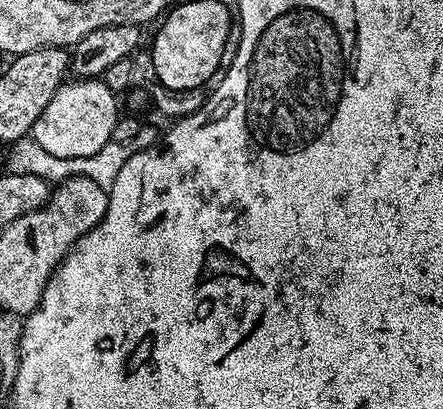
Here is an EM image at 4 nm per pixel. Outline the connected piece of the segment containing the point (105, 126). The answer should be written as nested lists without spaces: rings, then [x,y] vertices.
[[[84,77],[78,80],[75,80],[76,83],[72,84],[71,81],[63,84],[58,91],[56,91],[55,96],[50,99],[49,105],[42,114],[39,115],[38,121],[35,122],[35,125],[32,126],[30,135],[33,139],[33,142],[36,142],[38,146],[46,150],[46,153],[51,153],[56,157],[62,157],[63,159],[77,159],[80,156],[90,156],[93,153],[98,152],[98,150],[104,148],[108,142],[111,142],[114,127],[117,124],[117,121],[120,116],[120,109],[118,109],[118,99],[117,94],[112,91],[101,78],[98,77]]]

